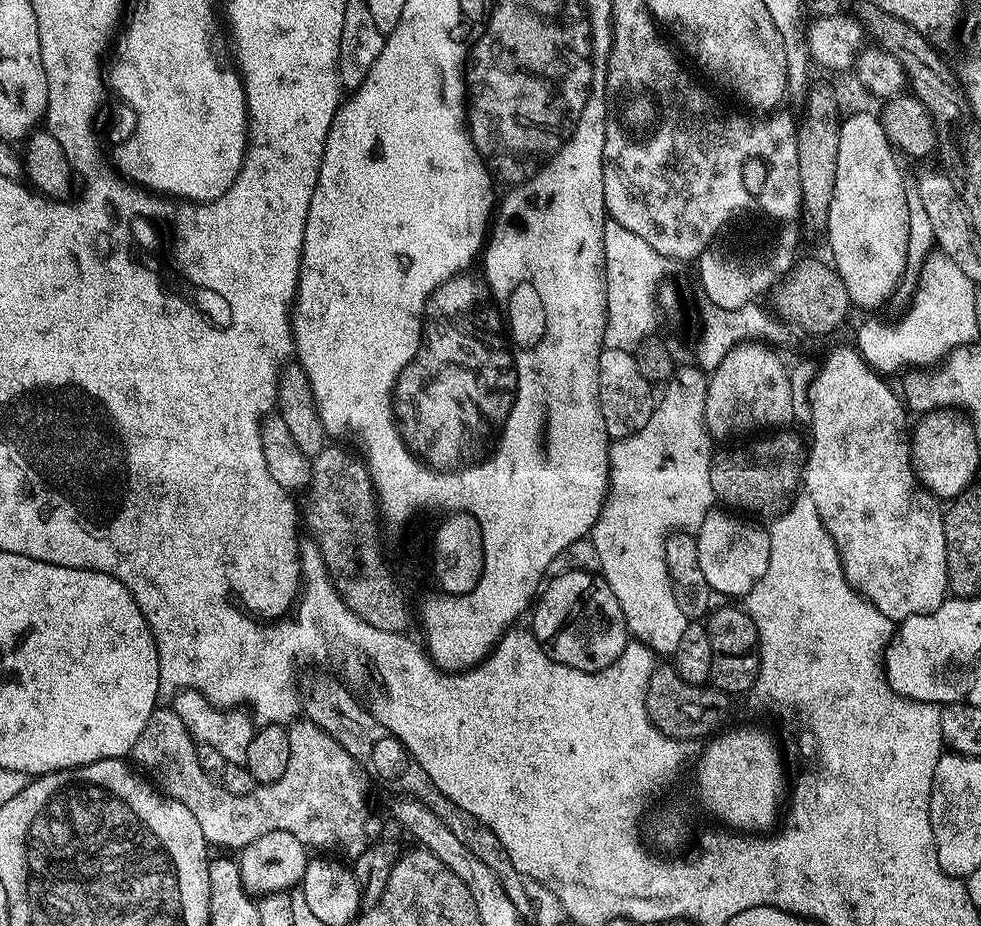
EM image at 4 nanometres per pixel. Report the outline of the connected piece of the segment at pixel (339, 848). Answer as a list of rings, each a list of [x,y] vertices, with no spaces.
[[[158,706],[154,709],[150,714],[150,722],[146,722],[142,734],[138,734],[138,742],[132,748],[130,756],[131,759],[136,759],[135,767],[147,773],[159,791],[171,800],[182,802],[182,806],[186,806],[186,810],[194,814],[194,819],[198,821],[198,826],[202,826],[202,834],[209,845],[221,844],[224,848],[242,850],[250,842],[254,842],[254,838],[262,838],[262,834],[285,832],[294,834],[294,838],[298,838],[298,842],[302,842],[309,849],[329,848],[327,851],[332,854],[345,852],[349,858],[359,856],[366,847],[363,823],[370,815],[370,809],[364,801],[364,790],[360,786],[361,773],[354,767],[352,755],[334,738],[330,738],[330,734],[321,730],[313,720],[297,719],[288,728],[288,733],[290,734],[290,762],[286,762],[286,774],[282,774],[278,782],[259,785],[245,796],[230,794],[223,784],[213,777],[212,781],[204,773],[203,766],[196,761],[196,751],[198,751],[196,741],[186,730],[182,718],[178,718],[178,714],[170,706]]]

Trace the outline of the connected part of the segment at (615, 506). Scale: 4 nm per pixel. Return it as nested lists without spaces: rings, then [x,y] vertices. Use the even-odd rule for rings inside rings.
[[[699,366],[691,367],[692,368],[684,369],[681,367],[678,375],[667,381],[666,388],[668,388],[668,393],[666,393],[664,397],[659,397],[659,399],[656,400],[656,408],[650,414],[650,422],[646,422],[646,426],[642,426],[642,430],[630,434],[630,438],[611,441],[608,450],[608,462],[610,465],[610,489],[608,492],[608,499],[604,501],[604,508],[600,512],[598,522],[592,527],[590,533],[590,539],[592,540],[595,549],[598,550],[599,561],[601,563],[599,575],[603,576],[604,580],[610,586],[610,590],[614,590],[614,594],[618,598],[618,606],[622,606],[622,614],[628,623],[629,633],[631,633],[639,643],[645,644],[646,647],[651,648],[652,651],[657,654],[663,654],[663,652],[675,654],[678,650],[678,641],[682,639],[682,630],[686,630],[686,626],[690,622],[688,616],[682,614],[682,609],[678,606],[678,598],[674,598],[674,590],[672,589],[672,583],[670,582],[668,571],[666,570],[666,542],[664,539],[668,537],[670,529],[675,525],[672,523],[676,520],[679,502],[684,508],[690,508],[692,510],[701,509],[700,511],[705,509],[700,496],[700,490],[705,491],[708,488],[708,483],[710,482],[710,470],[712,469],[712,462],[714,459],[713,441],[711,440],[704,444],[704,437],[709,435],[708,428],[704,425],[709,373]],[[679,492],[686,492],[681,496],[680,500],[678,498]]]

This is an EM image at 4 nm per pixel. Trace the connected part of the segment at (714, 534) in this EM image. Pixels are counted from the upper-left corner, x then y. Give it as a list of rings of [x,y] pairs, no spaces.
[[[720,508],[717,509],[712,512],[707,511],[702,516],[705,517],[698,530],[696,529],[698,562],[713,593],[742,598],[761,580],[769,566],[770,538],[768,528],[765,525],[760,525],[763,523],[759,521],[737,516]]]

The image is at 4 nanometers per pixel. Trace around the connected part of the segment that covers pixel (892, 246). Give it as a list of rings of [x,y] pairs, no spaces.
[[[856,112],[840,120],[838,174],[834,178],[834,198],[830,198],[830,226],[826,245],[832,251],[830,263],[842,278],[846,292],[857,309],[876,308],[886,303],[910,259],[910,214],[906,206],[909,189],[904,188],[904,176],[900,173],[900,164],[895,155],[894,145],[888,139],[879,115]]]

